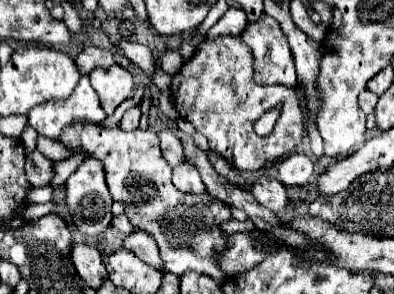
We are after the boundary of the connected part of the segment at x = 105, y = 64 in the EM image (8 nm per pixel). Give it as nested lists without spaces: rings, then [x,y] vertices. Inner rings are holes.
[[[84,48],[78,56],[76,56],[76,66],[80,70],[80,74],[90,74],[94,68],[110,68],[112,64],[116,64],[116,58],[110,50],[102,50],[102,48]]]

